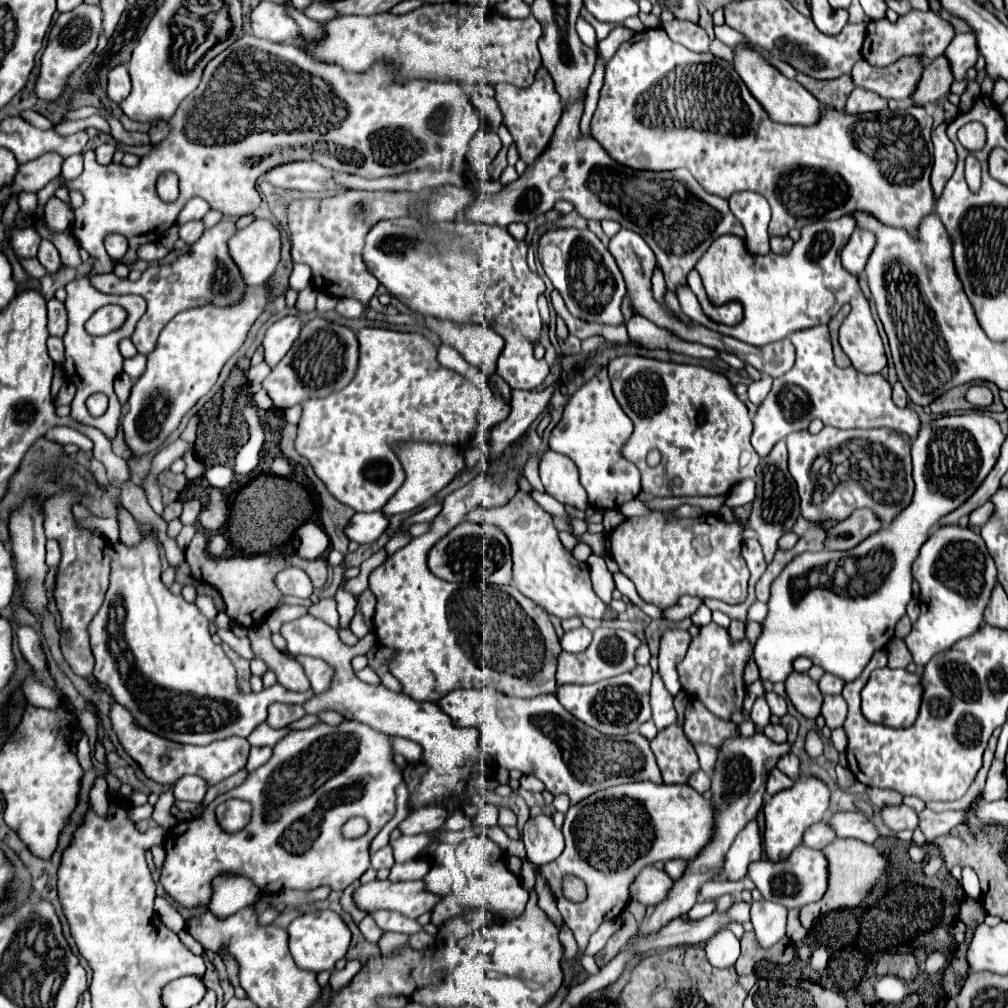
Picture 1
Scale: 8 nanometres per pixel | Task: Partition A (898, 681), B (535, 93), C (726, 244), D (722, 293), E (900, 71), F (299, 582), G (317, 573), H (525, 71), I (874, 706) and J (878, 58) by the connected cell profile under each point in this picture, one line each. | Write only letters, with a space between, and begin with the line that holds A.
A I
B
C D
E
F
G
H
J

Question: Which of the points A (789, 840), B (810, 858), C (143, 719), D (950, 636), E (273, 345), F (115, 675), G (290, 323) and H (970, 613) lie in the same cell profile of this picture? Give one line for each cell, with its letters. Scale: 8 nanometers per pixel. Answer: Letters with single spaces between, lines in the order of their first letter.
A
B
C F
D H
E G

